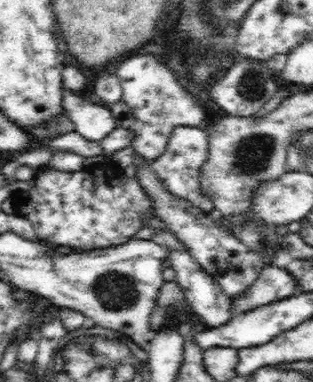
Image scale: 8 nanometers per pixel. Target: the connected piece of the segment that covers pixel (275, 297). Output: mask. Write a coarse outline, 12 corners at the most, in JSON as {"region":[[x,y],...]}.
{"region":[[267,264],[241,296],[237,314],[293,297],[297,279]]}

